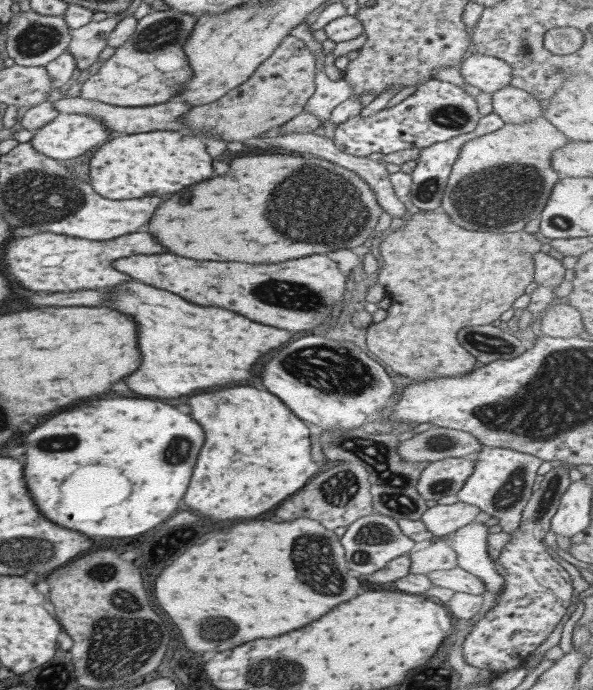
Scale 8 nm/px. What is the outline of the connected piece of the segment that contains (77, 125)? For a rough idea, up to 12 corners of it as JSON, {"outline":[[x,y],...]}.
{"outline":[[60,113],[34,131],[34,150],[76,158],[115,135],[93,116]]}

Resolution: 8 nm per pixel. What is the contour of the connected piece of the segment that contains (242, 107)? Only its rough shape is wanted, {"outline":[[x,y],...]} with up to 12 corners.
{"outline":[[288,35],[246,82],[183,114],[246,143],[305,110],[315,55]]}

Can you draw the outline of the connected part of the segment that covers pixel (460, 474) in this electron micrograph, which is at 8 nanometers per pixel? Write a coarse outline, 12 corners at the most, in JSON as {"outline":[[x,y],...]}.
{"outline":[[474,455],[428,463],[417,491],[427,501],[464,486]]}

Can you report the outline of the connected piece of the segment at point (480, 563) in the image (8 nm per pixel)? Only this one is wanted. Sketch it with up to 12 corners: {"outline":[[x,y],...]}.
{"outline":[[488,514],[447,537],[457,566],[479,576],[492,598],[505,580],[488,556]]}

